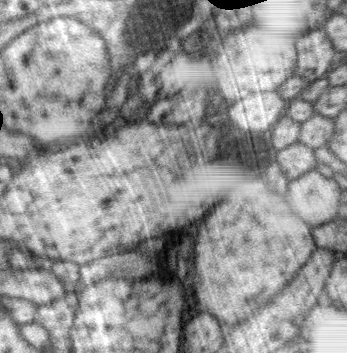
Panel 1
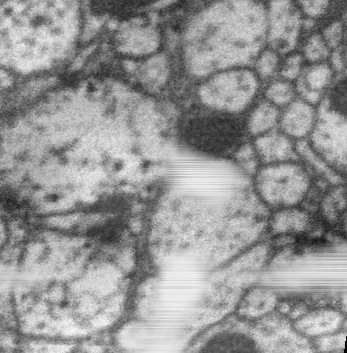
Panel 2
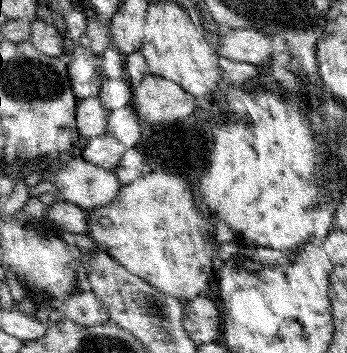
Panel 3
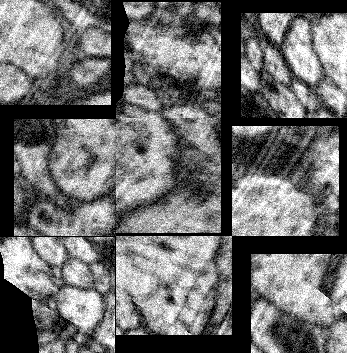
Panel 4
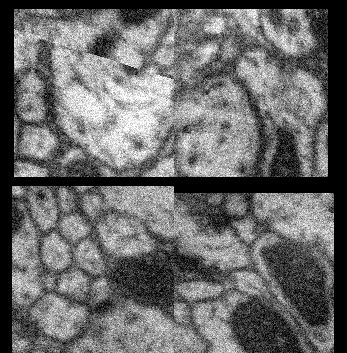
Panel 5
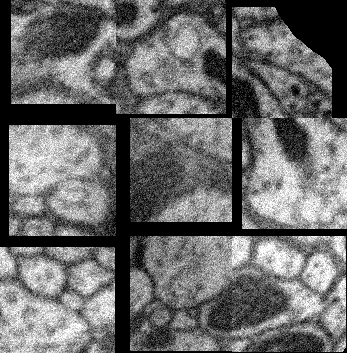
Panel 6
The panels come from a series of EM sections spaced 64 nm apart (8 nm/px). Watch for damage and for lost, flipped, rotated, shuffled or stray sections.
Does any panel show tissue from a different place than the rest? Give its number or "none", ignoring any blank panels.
none

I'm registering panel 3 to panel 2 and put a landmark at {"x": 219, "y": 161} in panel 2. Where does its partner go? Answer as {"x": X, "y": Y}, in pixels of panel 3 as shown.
{"x": 156, "y": 178}

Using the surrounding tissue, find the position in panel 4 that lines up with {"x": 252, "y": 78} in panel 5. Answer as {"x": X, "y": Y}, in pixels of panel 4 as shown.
{"x": 44, "y": 230}

